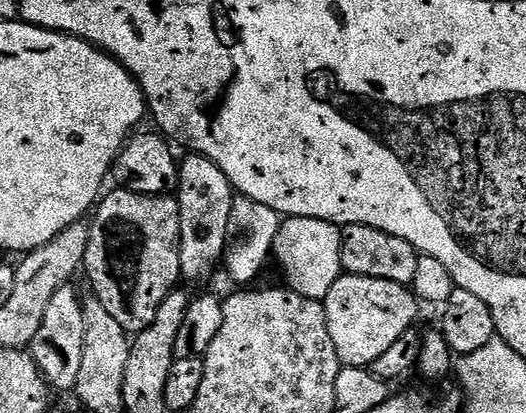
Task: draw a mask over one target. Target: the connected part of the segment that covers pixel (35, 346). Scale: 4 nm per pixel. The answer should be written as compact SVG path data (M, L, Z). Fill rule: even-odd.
M73 285L61 286L52 296L47 310L44 311L44 324L40 324L40 332L31 340L28 353L34 357L35 364L46 377L46 382L55 391L73 391L78 385L80 376L80 360L84 360L84 336L86 335L86 321L82 311L84 302L73 290Z

